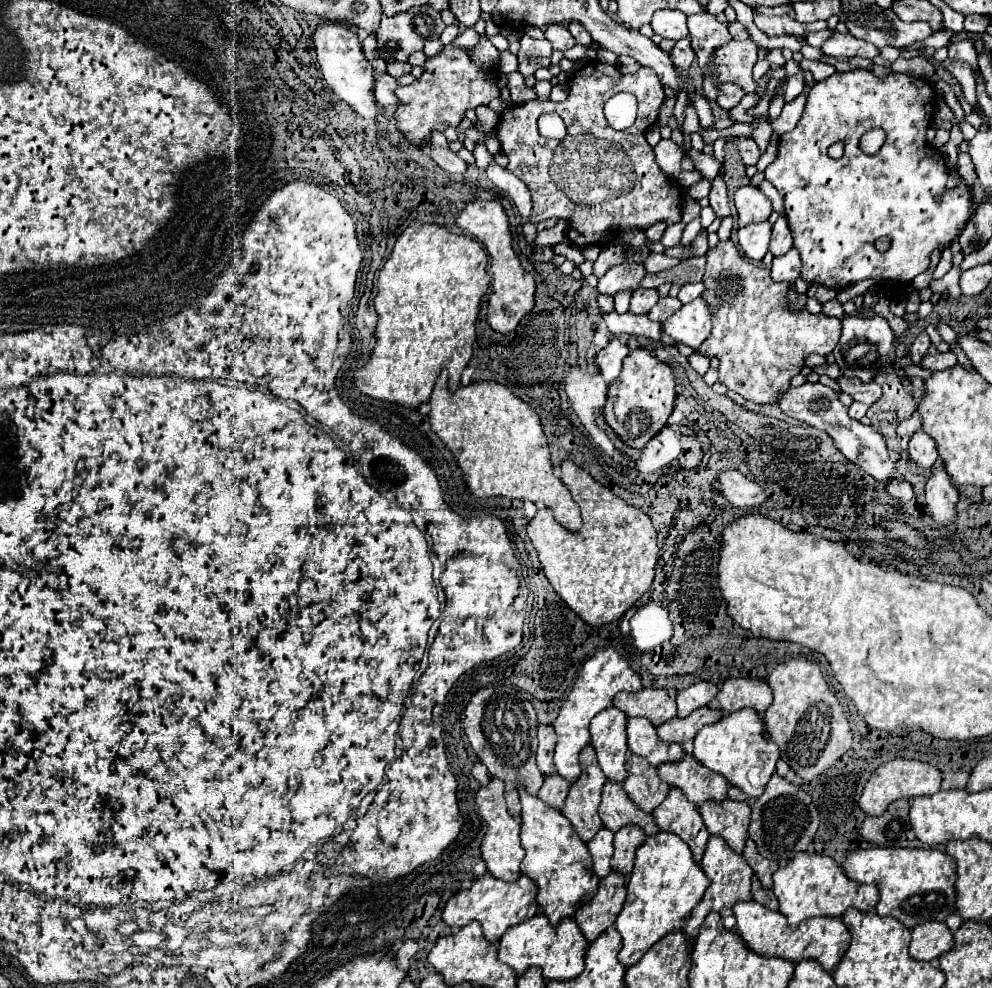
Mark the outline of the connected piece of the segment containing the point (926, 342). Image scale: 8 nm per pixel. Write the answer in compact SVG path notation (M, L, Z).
M922 330L922 332L914 338L914 342L912 342L912 362L914 362L914 364L918 364L918 362L922 360L922 356L924 356L926 350L928 350L928 346L930 346L930 338L928 338L926 330Z

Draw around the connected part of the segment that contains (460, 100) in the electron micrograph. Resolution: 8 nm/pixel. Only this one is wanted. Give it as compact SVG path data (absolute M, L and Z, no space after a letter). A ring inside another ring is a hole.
M452 44L444 46L440 54L432 56L426 60L426 66L424 66L424 74L418 78L418 82L410 84L410 86L398 86L396 88L396 96L400 98L400 106L396 110L396 120L398 120L398 130L416 146L428 142L430 134L434 130L440 130L444 132L446 126L458 126L460 120L464 118L464 112L468 108L476 108L480 104L488 104L492 98L498 98L500 96L500 90L498 86L494 84L494 70L488 70L488 68L478 68L470 56L466 54L464 48L456 48Z

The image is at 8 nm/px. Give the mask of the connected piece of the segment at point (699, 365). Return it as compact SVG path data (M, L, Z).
M694 350L694 352L692 352L692 356L688 356L688 362L690 362L690 366L692 366L698 374L704 374L704 372L708 370L708 366L710 366L708 356L700 354L698 350Z

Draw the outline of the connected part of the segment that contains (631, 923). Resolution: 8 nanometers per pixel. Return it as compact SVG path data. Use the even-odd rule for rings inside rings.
M658 832L648 836L646 842L636 850L634 870L628 876L628 896L622 912L616 918L616 930L622 936L622 950L618 952L618 960L626 966L632 966L662 936L674 930L684 930L692 908L702 900L708 884L708 876L694 862L688 844L680 836L672 832Z

